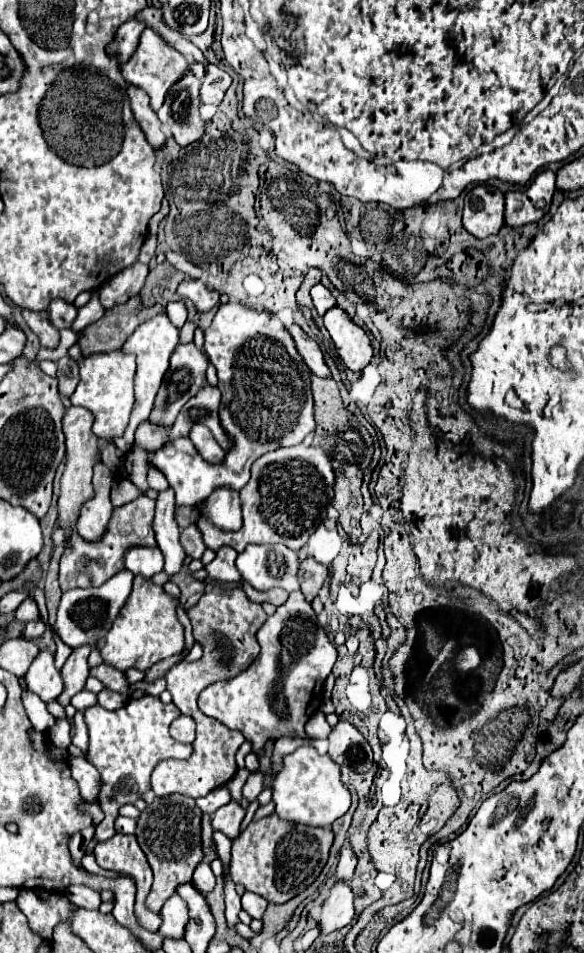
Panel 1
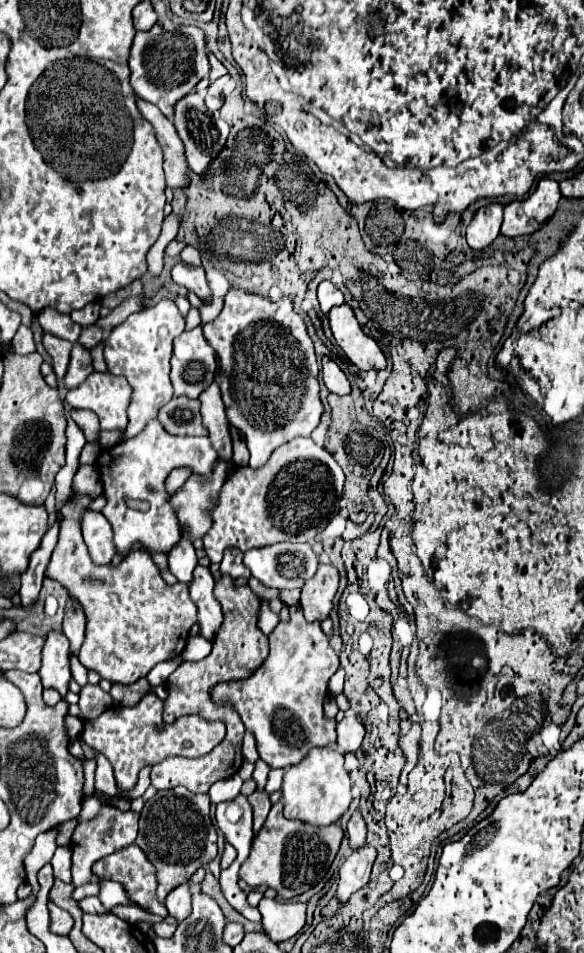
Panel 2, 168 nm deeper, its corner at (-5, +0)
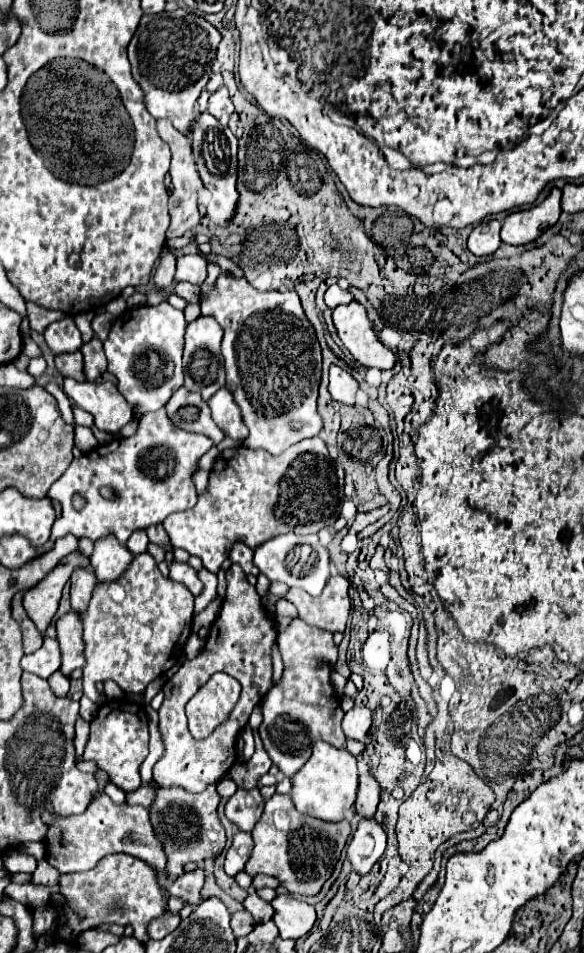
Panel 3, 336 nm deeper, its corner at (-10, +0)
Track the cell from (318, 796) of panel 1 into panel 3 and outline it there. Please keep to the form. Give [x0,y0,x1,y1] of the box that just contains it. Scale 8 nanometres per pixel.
[292,742,358,822]

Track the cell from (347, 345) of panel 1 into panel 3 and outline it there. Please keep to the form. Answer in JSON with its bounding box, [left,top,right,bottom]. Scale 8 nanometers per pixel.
[334,302,396,370]

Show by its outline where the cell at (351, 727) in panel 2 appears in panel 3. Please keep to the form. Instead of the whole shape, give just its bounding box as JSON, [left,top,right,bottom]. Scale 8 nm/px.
[342,708,372,742]

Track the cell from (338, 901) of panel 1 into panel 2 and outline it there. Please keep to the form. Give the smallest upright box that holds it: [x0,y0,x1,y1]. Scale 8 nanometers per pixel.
[337,844,377,904]

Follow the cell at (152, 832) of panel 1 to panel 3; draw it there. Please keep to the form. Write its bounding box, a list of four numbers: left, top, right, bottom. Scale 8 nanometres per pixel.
[150,786,224,886]

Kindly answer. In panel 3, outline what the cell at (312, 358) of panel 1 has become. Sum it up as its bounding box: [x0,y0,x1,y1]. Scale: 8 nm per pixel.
[330,366,358,404]

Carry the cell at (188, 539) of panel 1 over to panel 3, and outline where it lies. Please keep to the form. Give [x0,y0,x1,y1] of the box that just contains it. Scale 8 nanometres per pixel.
[146,524,174,564]

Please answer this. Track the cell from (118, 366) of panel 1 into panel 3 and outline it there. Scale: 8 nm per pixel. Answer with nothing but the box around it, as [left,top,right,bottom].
[63,378,132,434]

